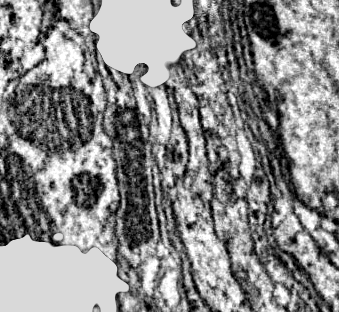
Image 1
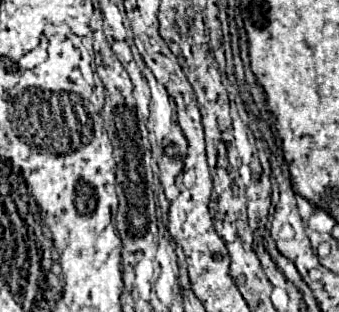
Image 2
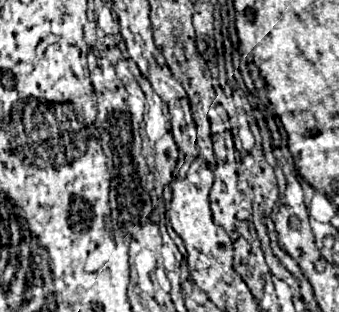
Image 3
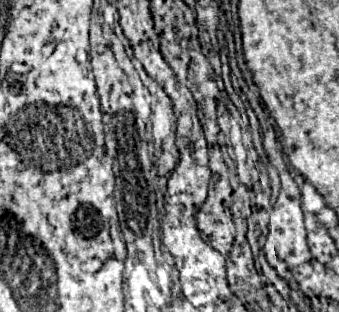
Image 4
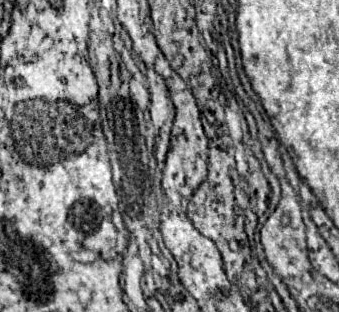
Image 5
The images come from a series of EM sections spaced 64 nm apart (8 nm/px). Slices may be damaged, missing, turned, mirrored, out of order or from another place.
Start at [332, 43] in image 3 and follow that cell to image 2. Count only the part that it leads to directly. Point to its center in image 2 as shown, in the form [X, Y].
[313, 53]

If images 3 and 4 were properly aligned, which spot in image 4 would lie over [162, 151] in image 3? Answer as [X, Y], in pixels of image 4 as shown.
[168, 152]

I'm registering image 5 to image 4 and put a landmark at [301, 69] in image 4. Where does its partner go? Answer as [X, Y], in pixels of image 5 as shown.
[302, 79]

